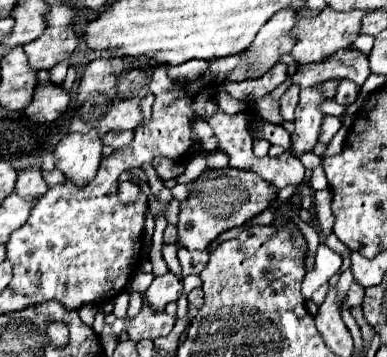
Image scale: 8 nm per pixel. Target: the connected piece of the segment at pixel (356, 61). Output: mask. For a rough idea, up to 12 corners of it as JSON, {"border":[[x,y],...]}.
{"border":[[347,48],[327,60],[299,66],[291,80],[309,84],[347,78],[361,86],[367,56]]}

